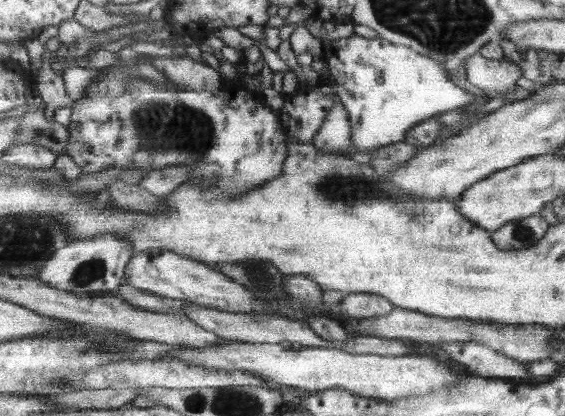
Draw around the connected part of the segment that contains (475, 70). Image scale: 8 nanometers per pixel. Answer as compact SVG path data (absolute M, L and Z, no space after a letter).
M475 54L464 61L469 71L469 80L480 89L507 93L517 89L518 79L522 79L523 69L512 60L486 59Z

